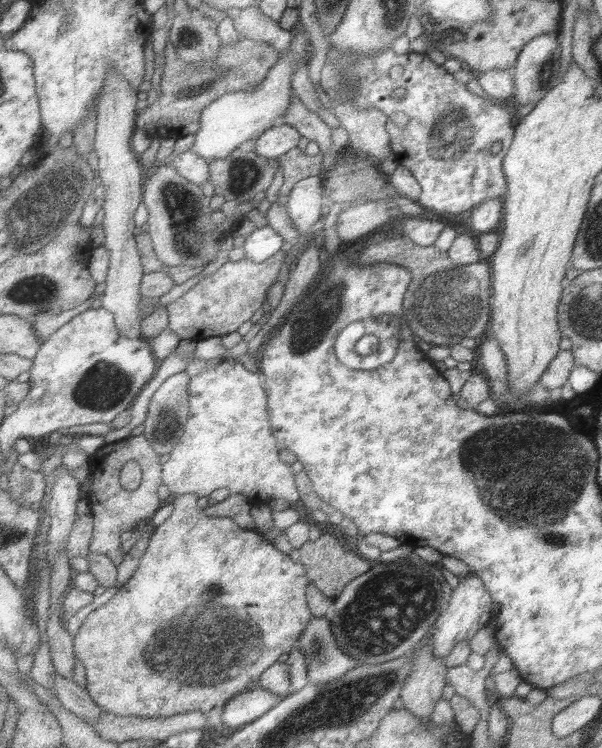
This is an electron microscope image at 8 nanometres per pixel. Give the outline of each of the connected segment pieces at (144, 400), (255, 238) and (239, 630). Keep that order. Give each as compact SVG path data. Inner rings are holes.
M169 354L169 356L167 356L163 362L159 362L159 364L161 364L161 366L159 366L157 374L145 384L145 388L139 392L139 396L137 396L137 398L133 400L133 404L129 406L129 410L131 410L131 420L129 420L129 424L123 426L123 428L119 428L119 430L107 432L107 434L103 436L103 444L119 442L119 440L127 438L129 432L131 432L135 426L143 424L143 422L147 420L147 410L149 410L151 396L157 392L157 388L159 388L167 378L175 378L175 374L183 372L183 368L185 368L183 360L181 360L177 354Z
M265 226L265 228L259 228L259 230L251 230L247 232L245 236L245 244L243 244L243 258L253 262L253 264L261 264L265 262L267 258L271 258L273 254L277 254L281 250L281 246L285 244L281 240L279 234L275 234L273 228Z
M191 494L171 496L169 504L173 506L173 514L163 524L153 528L149 546L147 546L145 554L141 556L137 570L127 580L127 584L117 588L117 594L107 604L93 608L93 612L81 622L77 634L73 636L73 652L75 652L77 662L83 662L83 668L87 674L87 694L97 708L101 708L113 716L123 716L123 718L139 716L139 718L149 718L149 720L151 718L169 718L169 716L185 714L185 712L201 712L207 718L207 732L209 732L209 730L223 726L219 716L229 698L233 698L239 692L255 690L259 684L259 676L271 664L275 664L275 660L281 656L281 652L295 650L295 644L313 614L309 614L307 604L305 604L305 588L307 588L309 578L307 578L307 568L301 562L293 562L289 558L289 554L283 554L275 546L271 546L271 542L265 540L263 534L259 534L255 530L253 532L245 530L245 528L237 526L231 518L205 516L203 510L197 508L197 500L199 498L191 496Z

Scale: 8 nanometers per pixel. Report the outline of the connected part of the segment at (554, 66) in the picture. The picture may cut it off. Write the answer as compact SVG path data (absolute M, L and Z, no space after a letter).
M539 34L523 46L511 66L511 76L515 82L513 98L519 108L533 100L539 102L555 88L553 84L559 80L559 54L561 48L557 34Z

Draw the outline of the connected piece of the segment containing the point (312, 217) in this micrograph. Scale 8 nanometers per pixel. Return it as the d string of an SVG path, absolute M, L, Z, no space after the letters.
M317 176L299 180L289 194L287 214L295 224L299 236L311 230L311 226L321 218L321 206L323 206L323 200L319 200L321 188L323 188L323 178Z

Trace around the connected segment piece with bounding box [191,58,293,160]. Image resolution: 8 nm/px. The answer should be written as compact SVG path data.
M281 58L267 74L267 78L261 82L261 86L255 92L231 92L223 94L213 104L205 106L199 116L199 130L195 134L195 144L191 152L201 156L203 160L209 158L227 158L235 148L245 146L247 140L261 136L271 124L285 114L289 102L291 102L291 76L293 66L291 60Z

